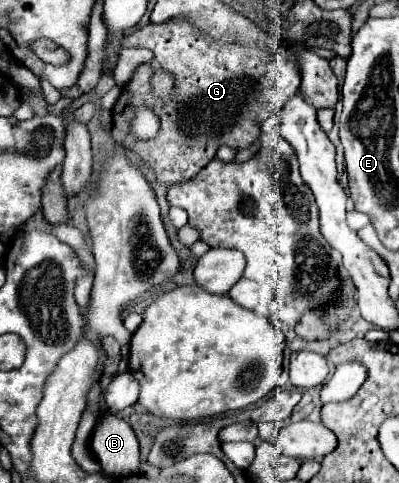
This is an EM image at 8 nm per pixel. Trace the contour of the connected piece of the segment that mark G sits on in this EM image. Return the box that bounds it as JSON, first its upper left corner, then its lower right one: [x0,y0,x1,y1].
[112,20,299,186]

